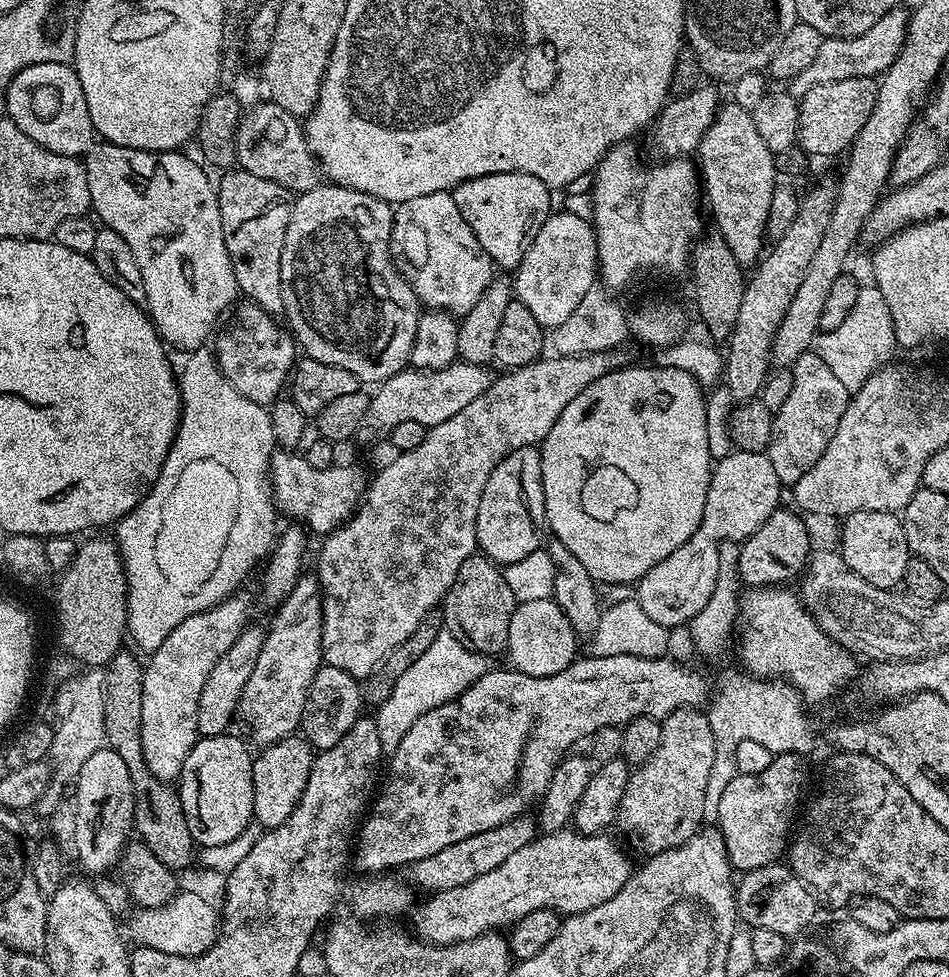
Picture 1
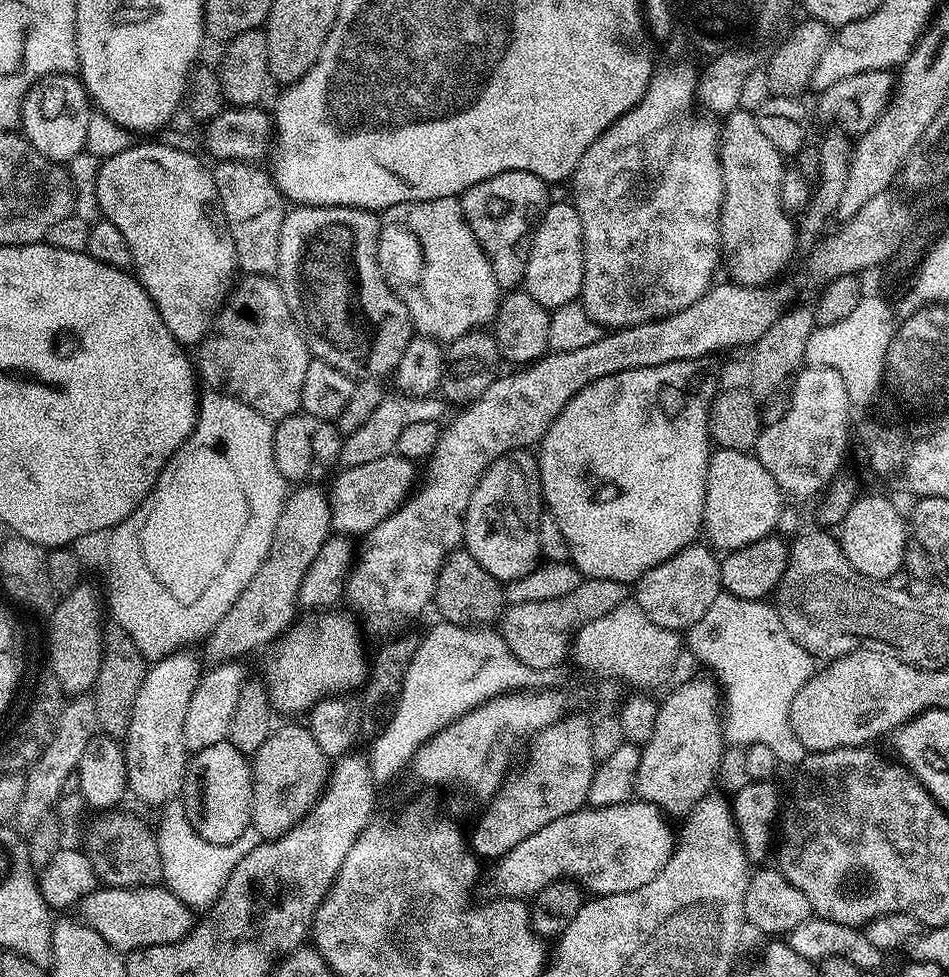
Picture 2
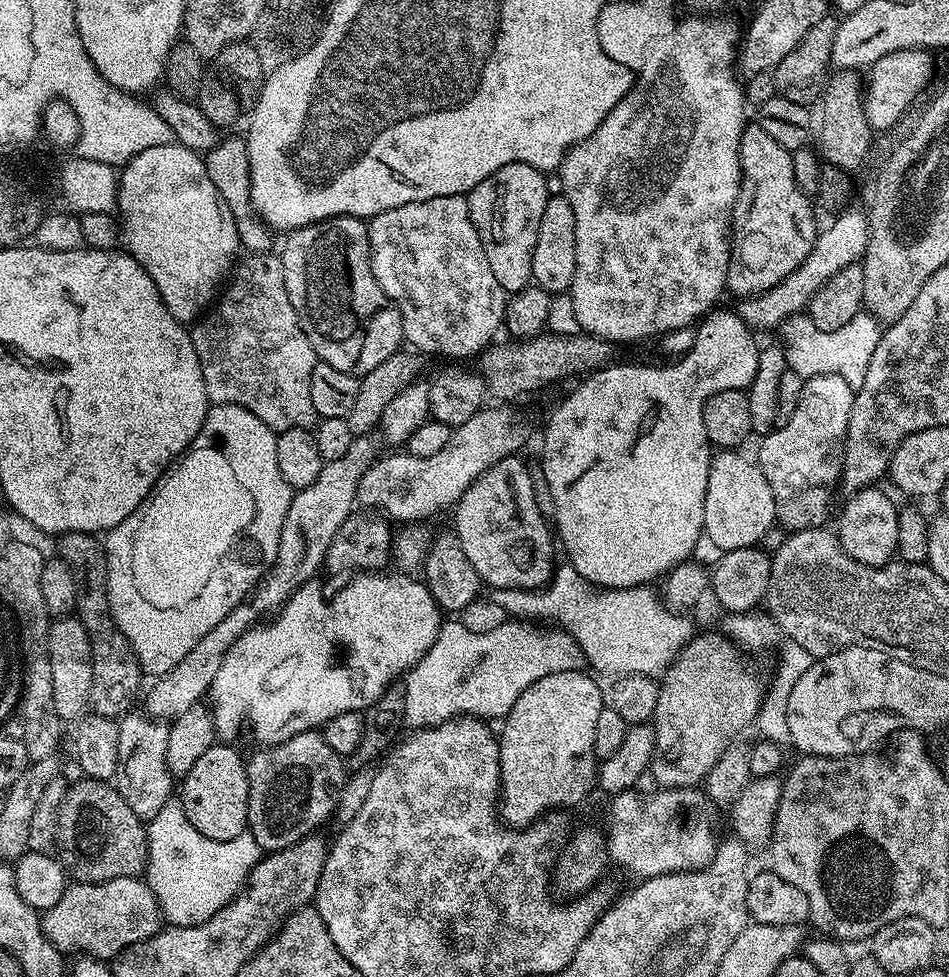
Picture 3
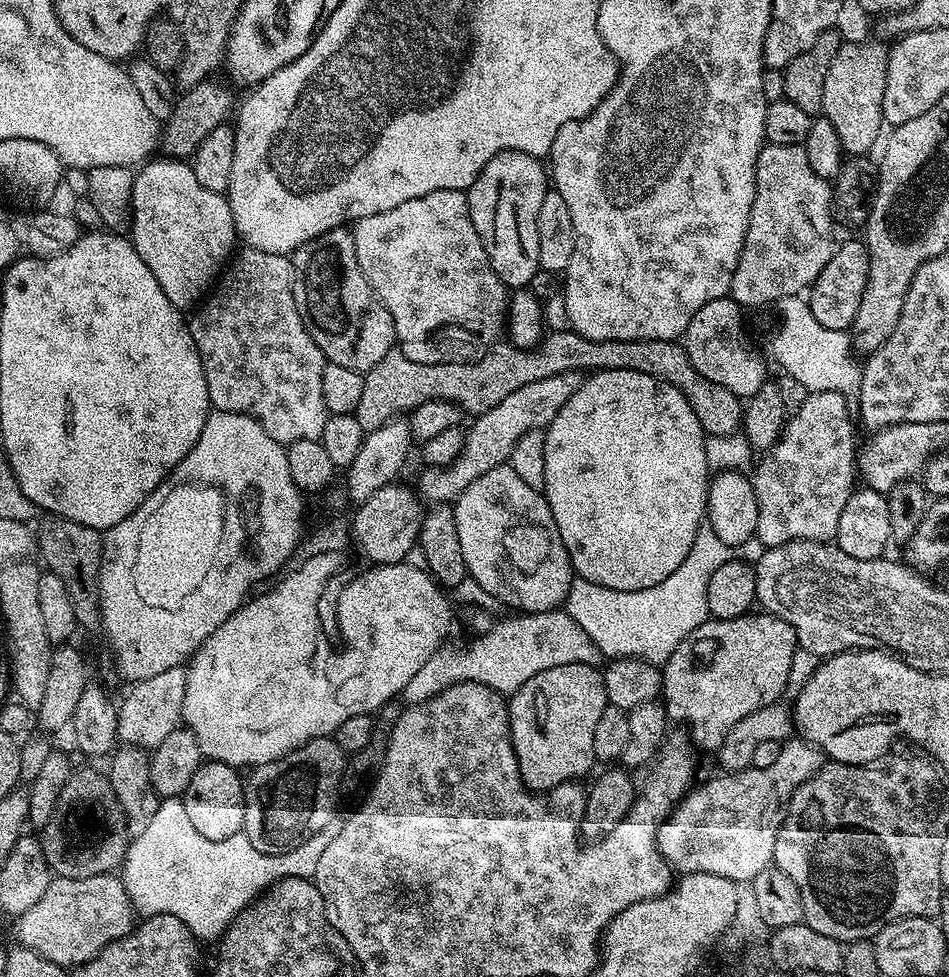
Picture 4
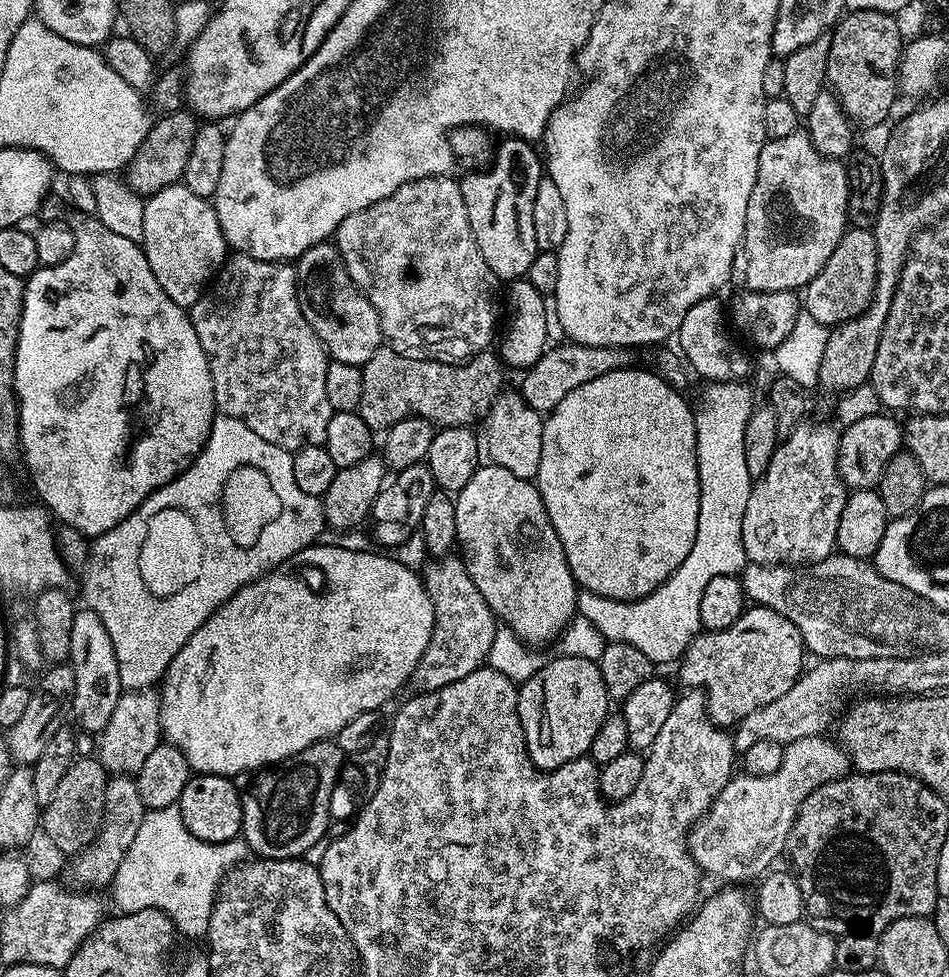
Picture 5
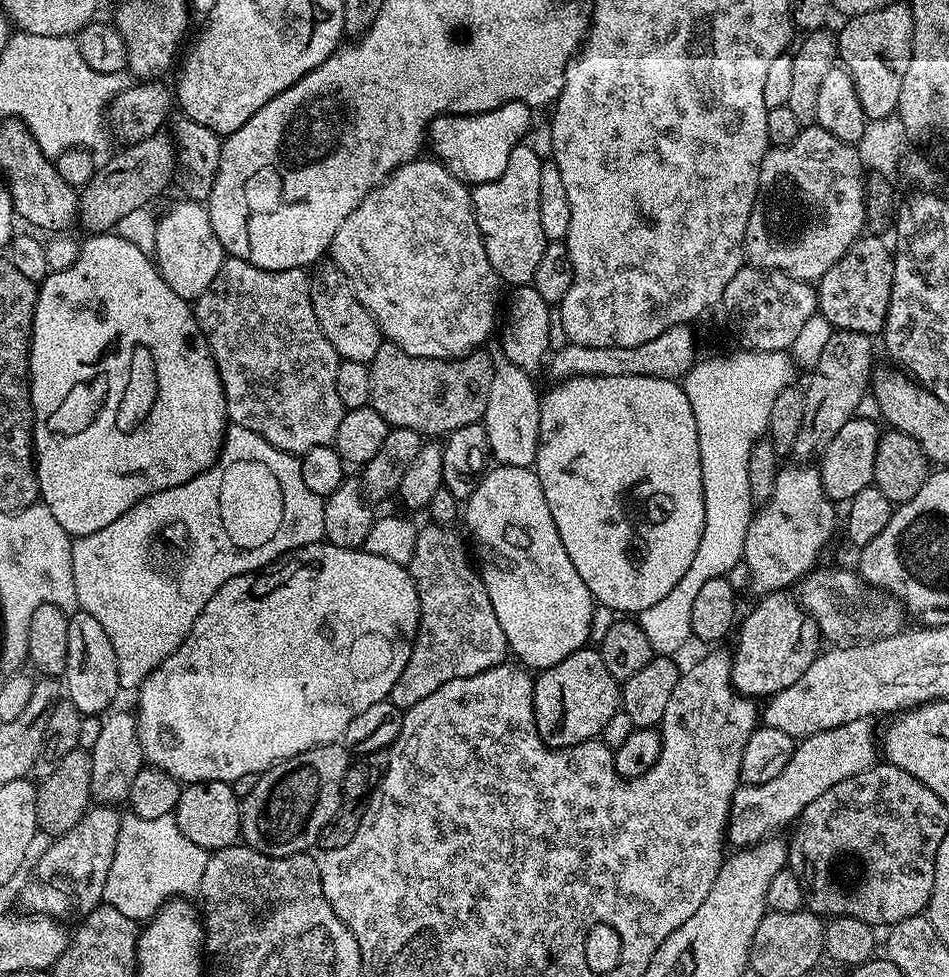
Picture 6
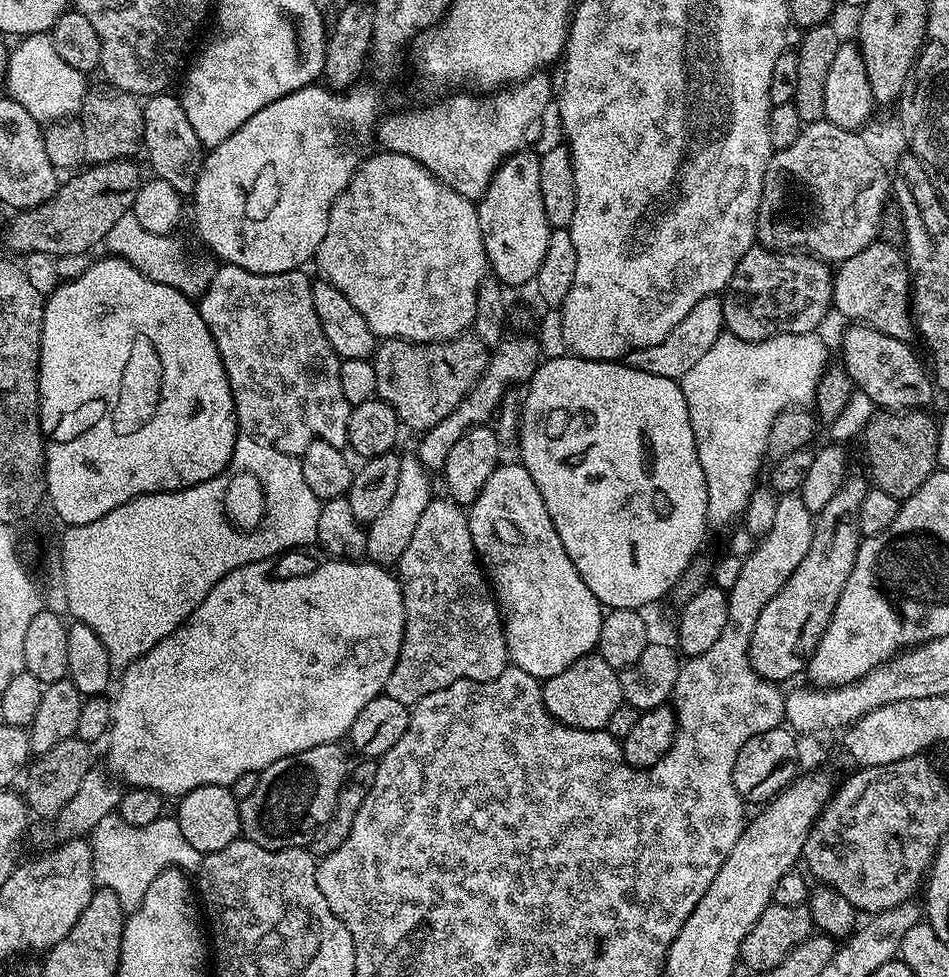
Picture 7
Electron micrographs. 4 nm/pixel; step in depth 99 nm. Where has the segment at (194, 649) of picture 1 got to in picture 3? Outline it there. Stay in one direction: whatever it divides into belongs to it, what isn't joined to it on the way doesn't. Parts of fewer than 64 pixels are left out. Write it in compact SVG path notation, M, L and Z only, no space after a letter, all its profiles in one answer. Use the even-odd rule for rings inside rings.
M133 710L119 721L120 729L118 730L118 770L114 777L114 787L122 794L126 806L138 814L141 822L147 822L166 806L166 802L173 799L174 796L174 777L172 771L168 769L166 762L166 744L168 742L169 725L165 721L155 719L143 711Z

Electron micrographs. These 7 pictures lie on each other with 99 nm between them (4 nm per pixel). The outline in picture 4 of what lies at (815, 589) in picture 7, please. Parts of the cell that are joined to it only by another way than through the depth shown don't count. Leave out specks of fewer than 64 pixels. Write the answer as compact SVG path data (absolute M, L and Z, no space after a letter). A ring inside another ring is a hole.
M749 614L733 620L705 619L698 630L694 630L670 654L670 658L662 665L664 686L662 703L669 721L680 724L688 723L686 729L693 745L697 749L712 748L719 750L722 738L730 734L730 729L746 714L754 714L754 710L762 710L762 706L770 706L781 699L784 687L789 687L791 662L798 649L796 632L784 620L771 614Z

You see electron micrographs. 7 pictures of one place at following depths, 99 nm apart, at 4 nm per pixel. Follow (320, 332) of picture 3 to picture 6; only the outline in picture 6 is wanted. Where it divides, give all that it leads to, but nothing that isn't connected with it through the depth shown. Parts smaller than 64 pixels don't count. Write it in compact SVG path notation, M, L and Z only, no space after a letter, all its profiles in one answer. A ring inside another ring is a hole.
M320 262L311 269L308 285L310 302L314 306L314 318L318 318L322 334L326 334L330 346L334 346L341 360L353 360L371 365L374 354L378 354L382 343L380 328L375 318L366 310L366 306L358 302L352 283L348 281L346 274L342 274L342 270L336 264Z

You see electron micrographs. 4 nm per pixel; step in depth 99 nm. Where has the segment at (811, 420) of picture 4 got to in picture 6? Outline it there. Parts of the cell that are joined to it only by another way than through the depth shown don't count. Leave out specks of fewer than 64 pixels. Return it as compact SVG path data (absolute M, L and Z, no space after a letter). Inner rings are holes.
M792 462L789 468L781 467L776 473L774 490L770 494L770 498L755 509L750 526L746 530L742 562L748 568L751 591L756 591L756 594L767 594L788 590L791 589L792 583L793 587L813 571L817 567L816 559L819 558L820 551L831 538L832 531L835 528L837 531L838 512L836 516L836 508L837 505L824 493L819 467L809 466L804 462Z

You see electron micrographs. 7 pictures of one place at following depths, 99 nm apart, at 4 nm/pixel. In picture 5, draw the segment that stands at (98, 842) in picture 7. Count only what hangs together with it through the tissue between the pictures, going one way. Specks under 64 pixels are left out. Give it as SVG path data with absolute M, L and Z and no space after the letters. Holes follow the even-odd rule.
M179 804L165 808L153 808L145 811L142 826L138 826L138 834L134 837L134 842L130 842L130 850L126 850L126 858L122 858L122 866L118 866L118 874L114 874L110 885L112 900L120 907L117 909L124 914L151 908L162 910L172 920L181 937L200 936L204 938L208 935L210 914L213 906L216 905L218 893L226 877L237 866L243 865L249 856L250 849L240 838L227 840L221 844L207 844L194 838L194 834L186 830L186 822L182 822Z

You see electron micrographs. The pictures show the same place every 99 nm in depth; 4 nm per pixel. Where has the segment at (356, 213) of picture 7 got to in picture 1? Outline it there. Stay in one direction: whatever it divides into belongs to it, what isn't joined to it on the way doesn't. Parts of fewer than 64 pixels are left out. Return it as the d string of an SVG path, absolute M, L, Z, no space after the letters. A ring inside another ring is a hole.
M451 192L422 194L422 198L410 198L395 205L392 213L392 259L425 309L451 312L457 318L474 310L474 302L482 298L486 286L494 279L492 260L486 250L482 250L482 242L474 238L474 230L466 226L462 210L454 206Z

